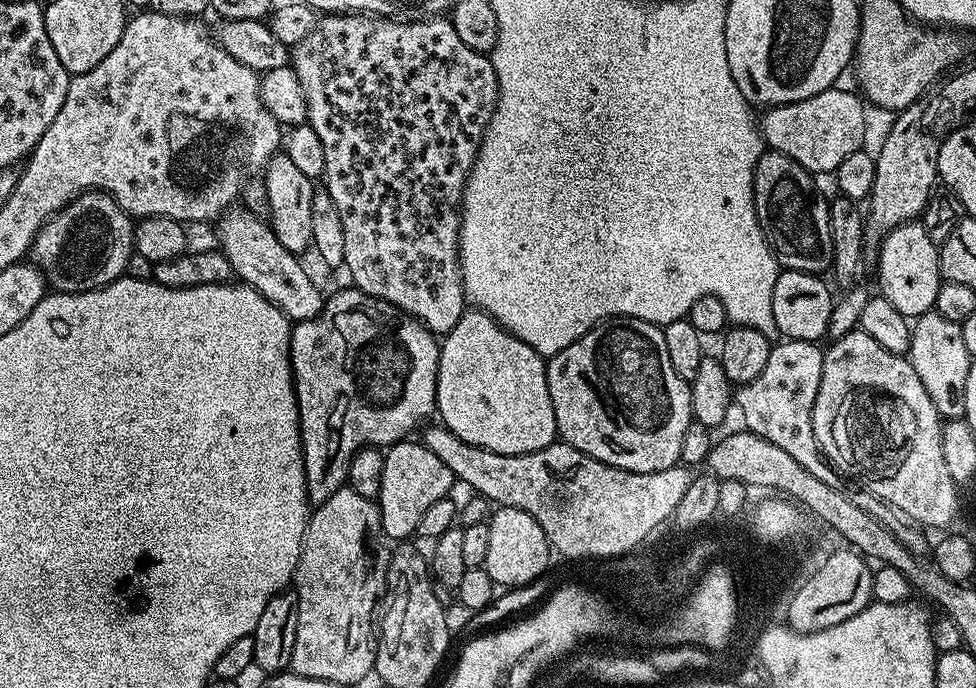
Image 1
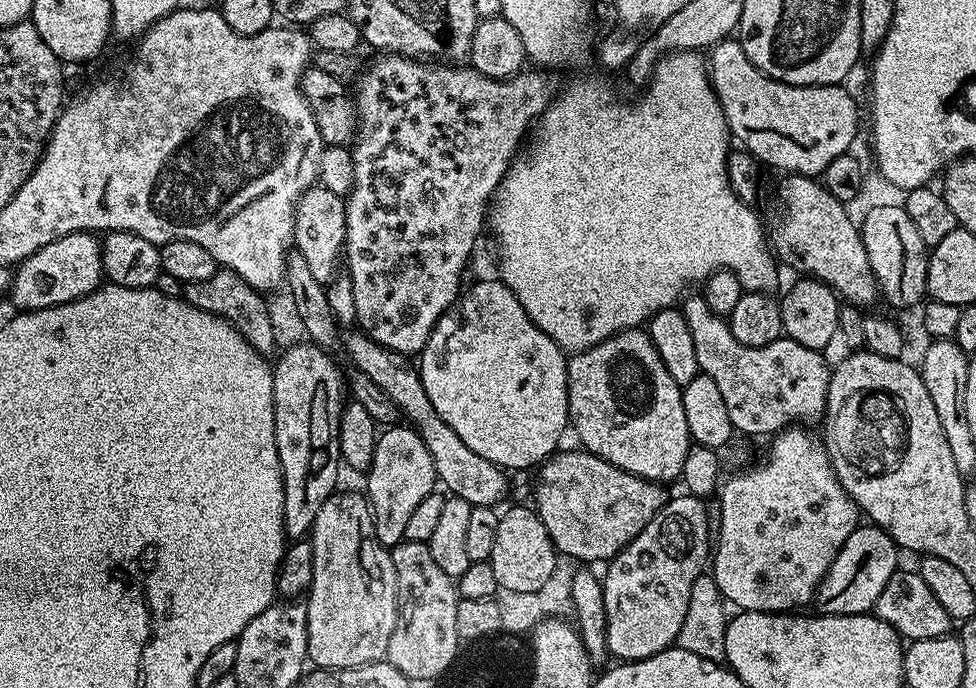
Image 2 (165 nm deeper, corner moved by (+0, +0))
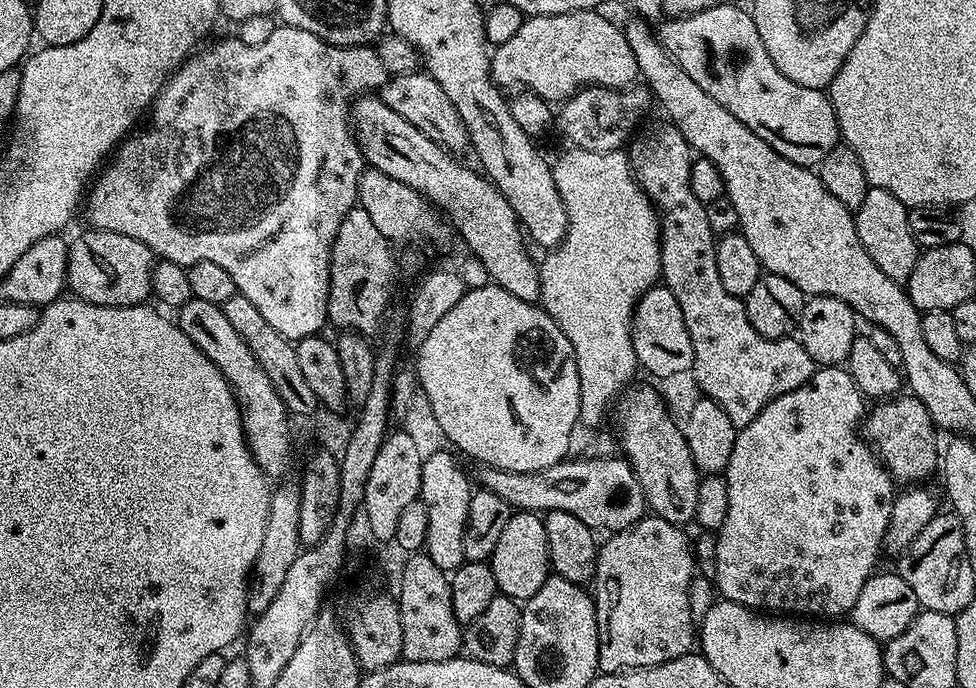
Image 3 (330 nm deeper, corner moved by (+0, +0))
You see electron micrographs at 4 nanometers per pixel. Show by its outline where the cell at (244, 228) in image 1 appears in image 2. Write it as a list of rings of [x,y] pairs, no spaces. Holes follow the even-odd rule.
[[[348,330],[342,336],[342,348],[350,358],[351,366],[365,372],[372,382],[376,383],[397,405],[403,419],[426,442],[426,450],[430,450],[430,458],[434,458],[436,479],[451,495],[470,502],[474,508],[478,506],[496,506],[499,500],[508,492],[508,480],[505,469],[499,468],[492,460],[482,458],[434,410],[430,398],[420,381],[420,374],[415,363],[412,364],[403,352],[391,352],[374,342],[363,330]],[[356,331],[356,332],[352,332]],[[348,332],[348,333],[347,333]],[[408,419],[408,420],[407,420]],[[445,484],[445,486],[444,486]],[[448,488],[449,489],[448,489]]]

